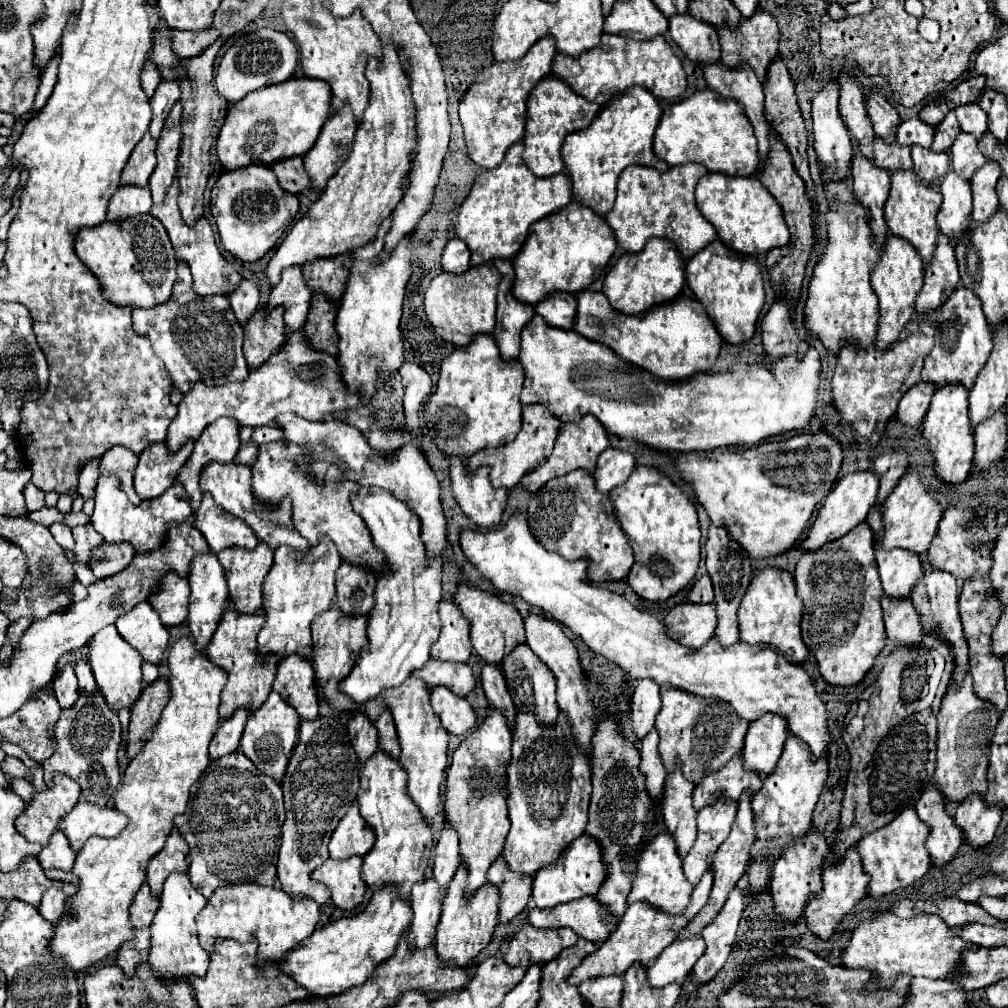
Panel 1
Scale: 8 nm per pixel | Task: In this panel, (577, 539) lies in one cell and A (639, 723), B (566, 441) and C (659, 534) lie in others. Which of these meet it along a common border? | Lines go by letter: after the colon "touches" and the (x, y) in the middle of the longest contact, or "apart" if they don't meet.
A: apart
B: touches (564, 475)
C: touches (618, 522)

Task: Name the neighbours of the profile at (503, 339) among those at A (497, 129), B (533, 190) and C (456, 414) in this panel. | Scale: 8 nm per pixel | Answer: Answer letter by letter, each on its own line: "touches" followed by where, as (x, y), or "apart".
A: apart
B: touches (501, 259)
C: touches (499, 351)

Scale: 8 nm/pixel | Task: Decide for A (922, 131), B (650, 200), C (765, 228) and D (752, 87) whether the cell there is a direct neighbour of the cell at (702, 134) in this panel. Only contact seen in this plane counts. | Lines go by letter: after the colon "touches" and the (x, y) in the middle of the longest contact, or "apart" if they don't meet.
A: apart
B: touches (691, 162)
C: touches (730, 175)
D: touches (743, 115)

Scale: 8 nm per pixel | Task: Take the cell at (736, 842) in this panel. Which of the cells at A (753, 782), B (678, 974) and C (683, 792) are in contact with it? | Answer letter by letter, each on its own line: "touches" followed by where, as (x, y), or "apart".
A: touches (743, 792)
B: touches (688, 938)
C: apart

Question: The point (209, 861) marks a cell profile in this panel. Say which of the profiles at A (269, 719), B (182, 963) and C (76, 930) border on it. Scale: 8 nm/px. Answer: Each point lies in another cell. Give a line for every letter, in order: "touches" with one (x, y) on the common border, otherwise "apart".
A: touches (256, 768)
B: touches (195, 887)
C: touches (189, 795)

